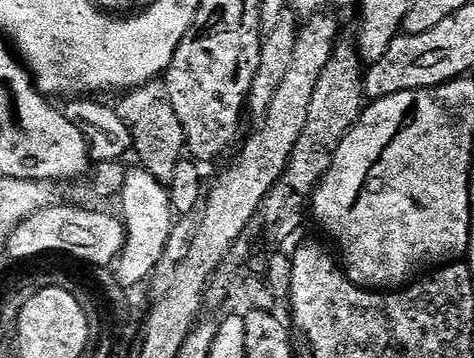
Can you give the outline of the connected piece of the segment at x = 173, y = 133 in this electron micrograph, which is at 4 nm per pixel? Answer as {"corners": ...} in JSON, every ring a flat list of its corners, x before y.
{"corners":[[154,81,141,87,124,92,115,103,116,111,127,125,133,138,135,155,138,155,140,166,150,171,164,185,173,180,175,165,179,165,186,154,183,125,179,125,179,117,175,117,175,105,171,105,171,97,167,93,164,82]]}

